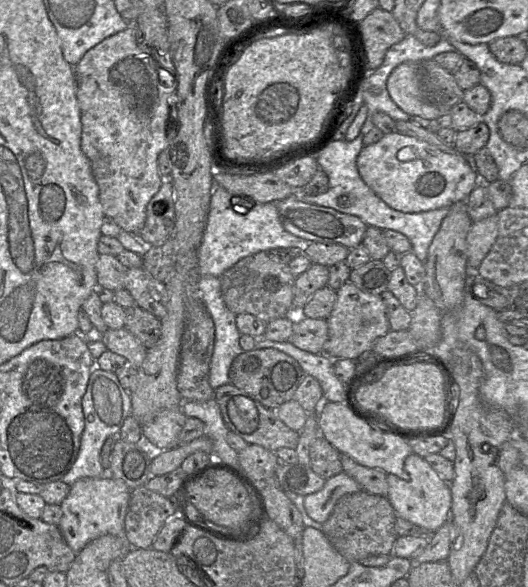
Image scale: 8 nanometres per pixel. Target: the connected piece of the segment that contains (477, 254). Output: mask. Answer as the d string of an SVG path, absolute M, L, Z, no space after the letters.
M492 215L472 222L466 237L466 255L469 267L478 268L498 235L498 218Z

